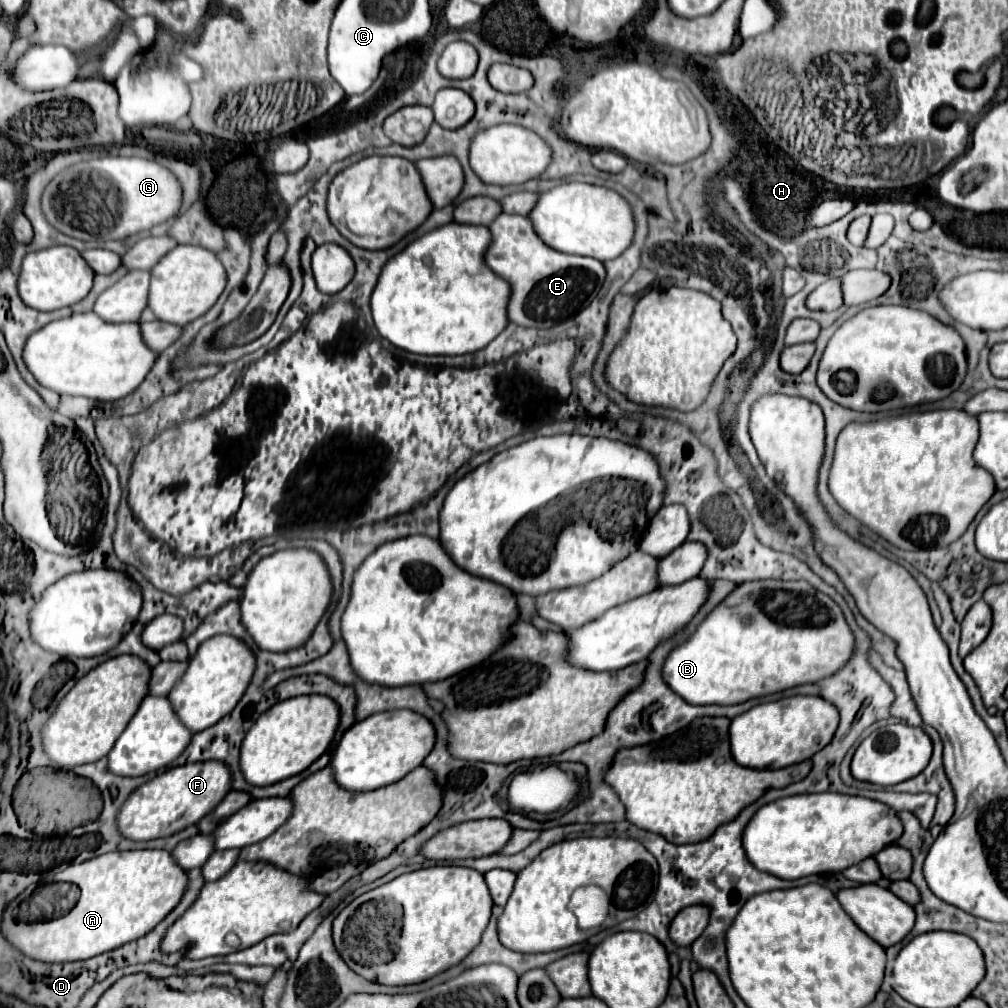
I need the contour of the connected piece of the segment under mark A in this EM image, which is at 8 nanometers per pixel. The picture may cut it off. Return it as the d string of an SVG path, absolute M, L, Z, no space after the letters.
M168 850L108 852L68 866L54 880L78 884L82 890L78 904L68 914L46 922L6 922L2 930L22 954L42 962L88 960L138 940L176 908L186 890L186 870L174 862Z

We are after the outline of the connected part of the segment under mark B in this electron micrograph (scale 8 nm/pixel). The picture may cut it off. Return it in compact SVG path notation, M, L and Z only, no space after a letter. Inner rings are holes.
M754 580L740 584L682 646L664 662L666 684L688 704L742 704L750 698L776 694L800 684L820 682L840 670L854 654L854 634L840 606L808 582Z

